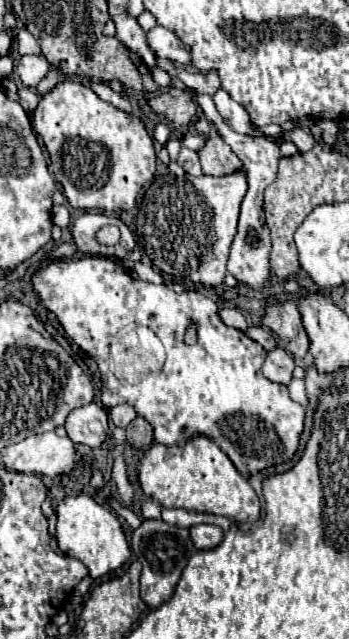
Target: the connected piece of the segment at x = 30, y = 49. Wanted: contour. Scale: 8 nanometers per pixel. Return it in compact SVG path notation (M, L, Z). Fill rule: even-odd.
M21 29L17 35L17 51L19 55L41 55L37 39L27 29Z

